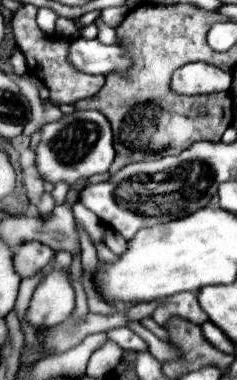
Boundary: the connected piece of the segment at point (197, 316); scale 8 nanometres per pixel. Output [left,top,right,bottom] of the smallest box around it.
[153,292,207,326]

